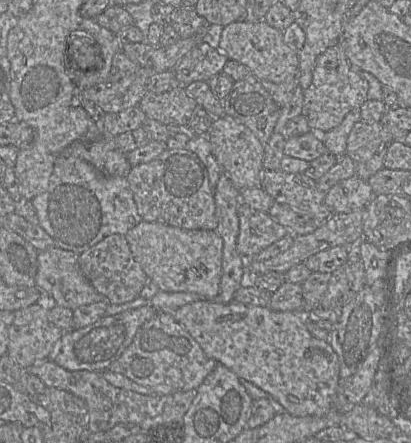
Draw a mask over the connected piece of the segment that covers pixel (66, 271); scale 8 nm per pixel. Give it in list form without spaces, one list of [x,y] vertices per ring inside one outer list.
[[[58,246],[39,251],[38,270],[35,278],[36,286],[42,291],[50,304],[69,308],[72,311],[76,308],[108,299],[100,294],[86,279],[80,270],[78,256],[76,253],[62,249]]]

